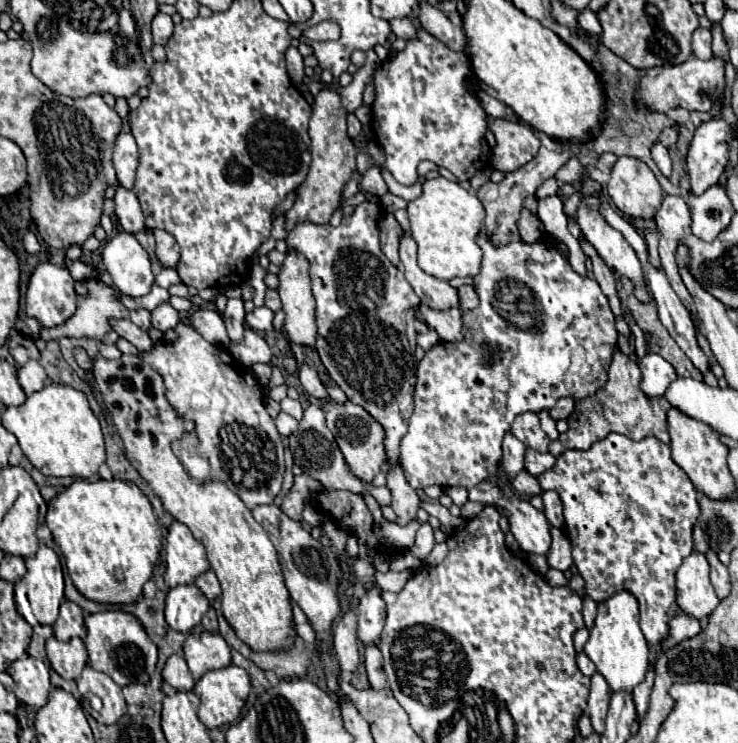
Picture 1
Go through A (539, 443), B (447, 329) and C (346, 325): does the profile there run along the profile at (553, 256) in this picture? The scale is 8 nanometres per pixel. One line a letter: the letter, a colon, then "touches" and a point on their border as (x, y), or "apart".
A: touches (519, 414)
B: touches (461, 331)
C: touches (410, 415)

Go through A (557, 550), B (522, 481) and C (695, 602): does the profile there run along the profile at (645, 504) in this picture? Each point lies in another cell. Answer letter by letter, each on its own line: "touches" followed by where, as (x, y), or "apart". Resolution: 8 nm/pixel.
A: touches (570, 547)
B: touches (538, 483)
C: touches (675, 581)

